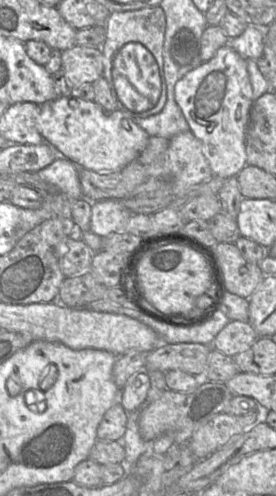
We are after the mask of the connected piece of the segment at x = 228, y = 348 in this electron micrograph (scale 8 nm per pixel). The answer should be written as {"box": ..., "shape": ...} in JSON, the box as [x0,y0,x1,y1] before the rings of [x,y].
{"box":[211,321,259,356],"shape":[[[230,321],[215,337],[211,346],[227,356],[248,349],[259,338],[249,322]]]}

